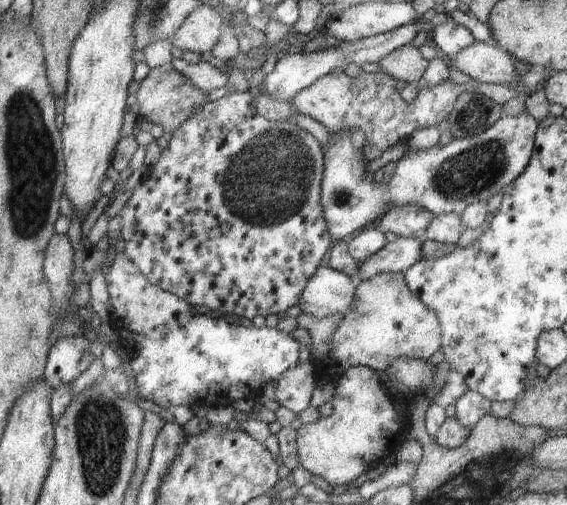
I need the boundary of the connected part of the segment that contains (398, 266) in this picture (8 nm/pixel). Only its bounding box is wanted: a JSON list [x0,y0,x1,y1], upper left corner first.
[358,236,422,282]

